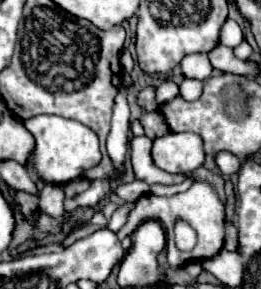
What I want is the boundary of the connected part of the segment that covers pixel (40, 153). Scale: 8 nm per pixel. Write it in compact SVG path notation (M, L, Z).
M41 114L25 120L25 128L35 136L35 154L29 160L29 170L43 182L67 184L101 162L99 138L77 120Z

